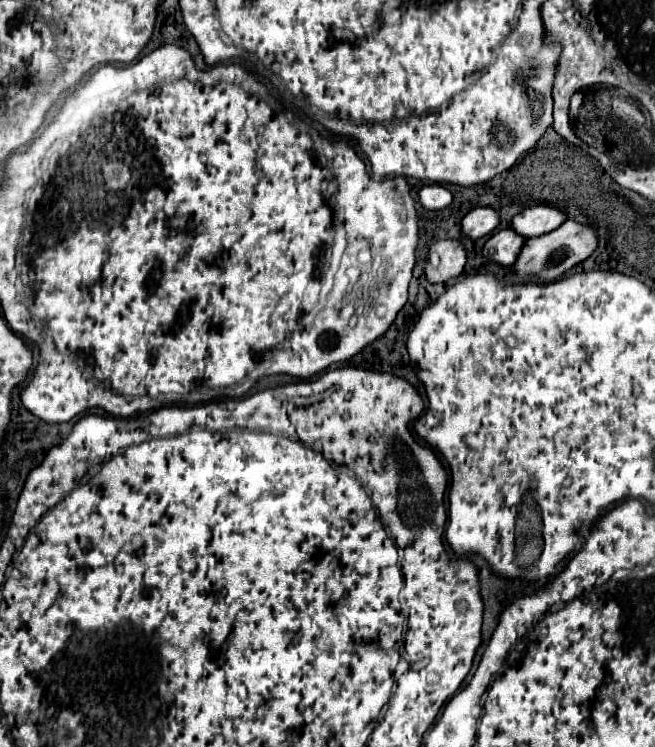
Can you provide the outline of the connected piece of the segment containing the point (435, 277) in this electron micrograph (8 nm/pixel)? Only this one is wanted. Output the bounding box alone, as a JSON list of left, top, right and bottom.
[426,239,466,283]

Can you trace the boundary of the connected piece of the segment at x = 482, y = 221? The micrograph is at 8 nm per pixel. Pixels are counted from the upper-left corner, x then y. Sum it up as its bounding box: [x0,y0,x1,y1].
[462,207,500,239]

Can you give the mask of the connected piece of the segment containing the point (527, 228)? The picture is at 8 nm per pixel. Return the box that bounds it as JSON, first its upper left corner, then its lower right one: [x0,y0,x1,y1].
[512,205,566,239]

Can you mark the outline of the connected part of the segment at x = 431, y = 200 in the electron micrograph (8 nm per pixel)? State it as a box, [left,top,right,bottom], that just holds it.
[418,185,454,211]

